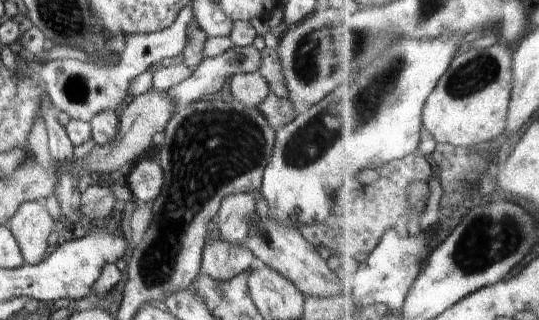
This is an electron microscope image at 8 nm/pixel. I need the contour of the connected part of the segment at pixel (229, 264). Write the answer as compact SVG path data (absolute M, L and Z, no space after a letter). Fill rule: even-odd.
M219 236L219 239L211 243L207 241L203 248L201 273L213 280L231 280L255 266L257 258L244 243L234 244Z

